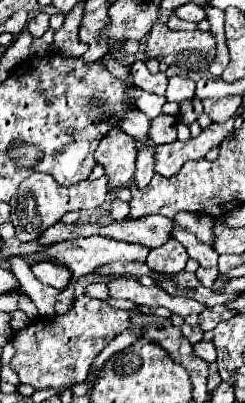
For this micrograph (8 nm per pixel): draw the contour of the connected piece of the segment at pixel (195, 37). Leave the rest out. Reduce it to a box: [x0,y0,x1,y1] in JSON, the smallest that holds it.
[146,23,216,71]

